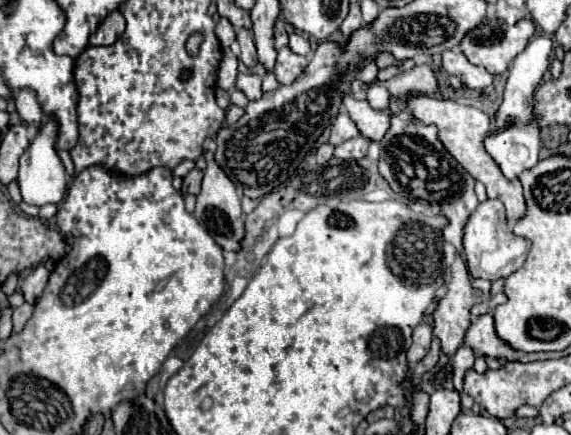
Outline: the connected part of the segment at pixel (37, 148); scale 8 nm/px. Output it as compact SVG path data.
M49 117L37 131L37 135L33 137L31 145L27 147L27 151L21 155L19 159L19 189L23 195L23 201L29 205L45 205L45 203L59 203L65 197L65 167L57 155L55 143L57 143L57 135L59 135L59 123L55 117Z

